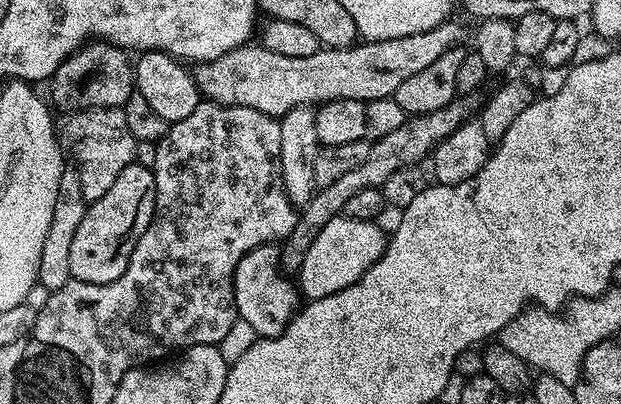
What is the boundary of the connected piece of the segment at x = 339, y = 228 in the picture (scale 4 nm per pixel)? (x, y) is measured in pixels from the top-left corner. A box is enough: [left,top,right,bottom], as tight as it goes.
[297,215,387,299]

